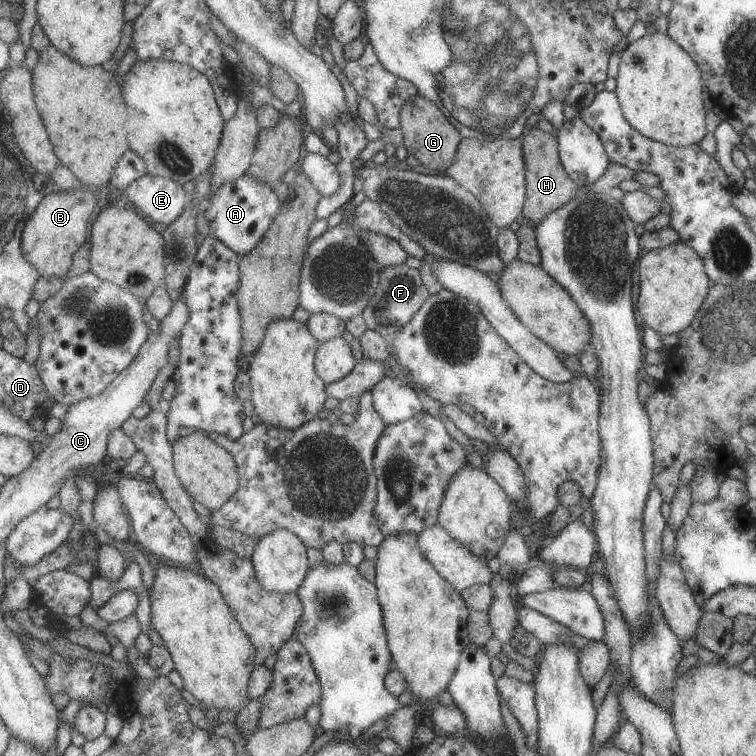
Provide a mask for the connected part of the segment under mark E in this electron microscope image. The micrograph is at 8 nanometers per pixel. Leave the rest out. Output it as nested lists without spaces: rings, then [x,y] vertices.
[[[150,173],[129,184],[122,193],[122,200],[130,201],[147,220],[167,226],[183,215],[188,198],[179,182]]]

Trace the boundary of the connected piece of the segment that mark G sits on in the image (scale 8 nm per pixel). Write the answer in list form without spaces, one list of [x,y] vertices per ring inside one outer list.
[[[419,94],[405,104],[401,116],[404,146],[408,153],[416,157],[426,168],[437,173],[444,173],[447,166],[452,167],[453,158],[456,158],[455,148],[458,148],[461,137],[454,126],[443,118],[439,108]]]

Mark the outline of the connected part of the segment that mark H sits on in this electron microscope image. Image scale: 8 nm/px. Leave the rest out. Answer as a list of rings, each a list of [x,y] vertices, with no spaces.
[[[533,126],[523,128],[520,137],[523,162],[525,166],[525,201],[522,207],[522,215],[531,222],[531,227],[537,226],[545,214],[551,210],[567,204],[573,196],[576,196],[577,184],[574,184],[561,167],[558,158],[558,146],[556,136],[547,134]]]

